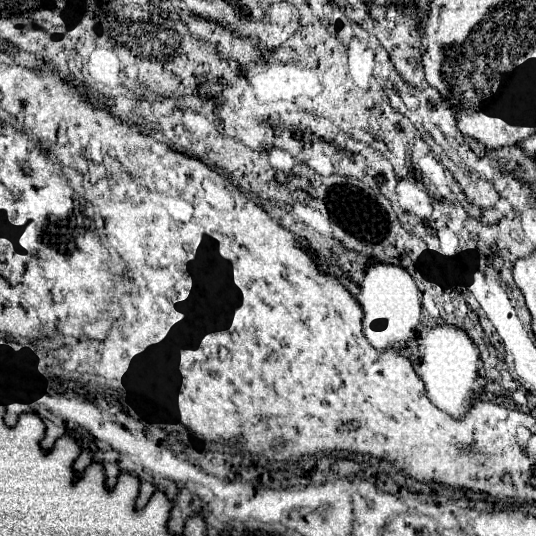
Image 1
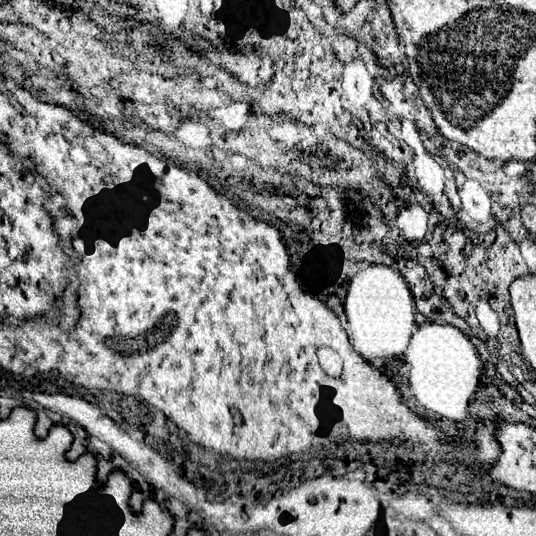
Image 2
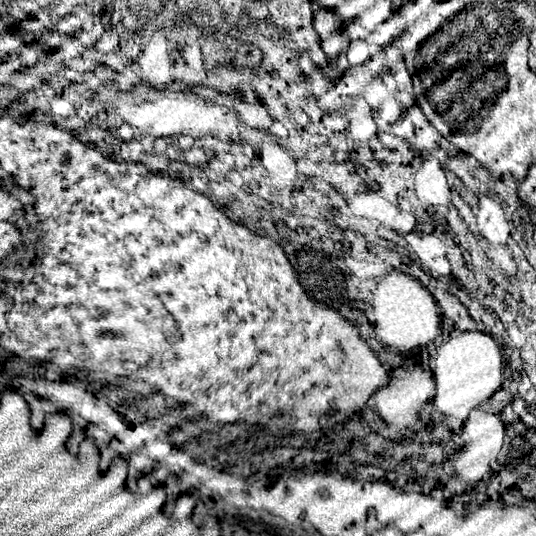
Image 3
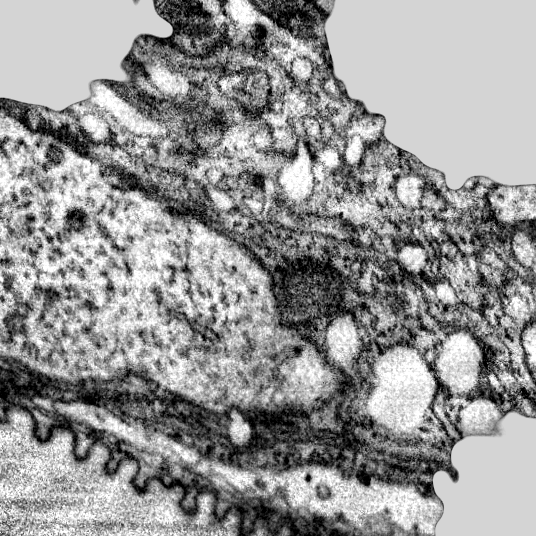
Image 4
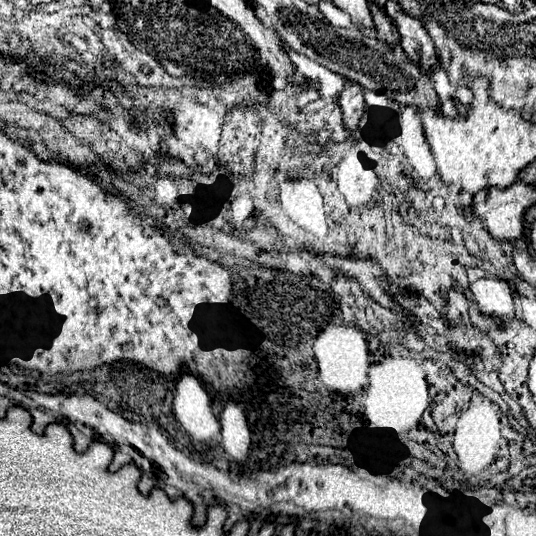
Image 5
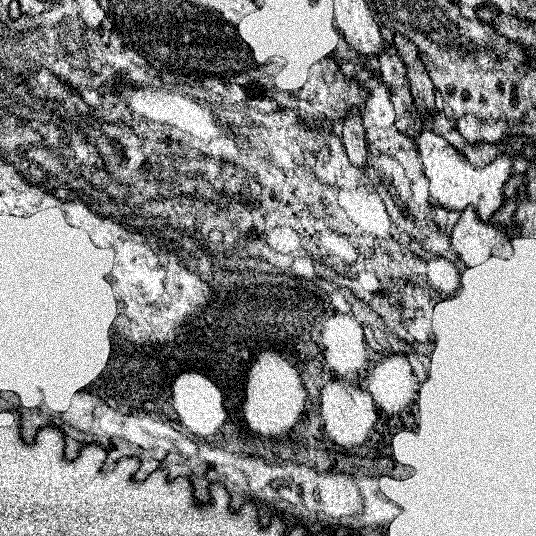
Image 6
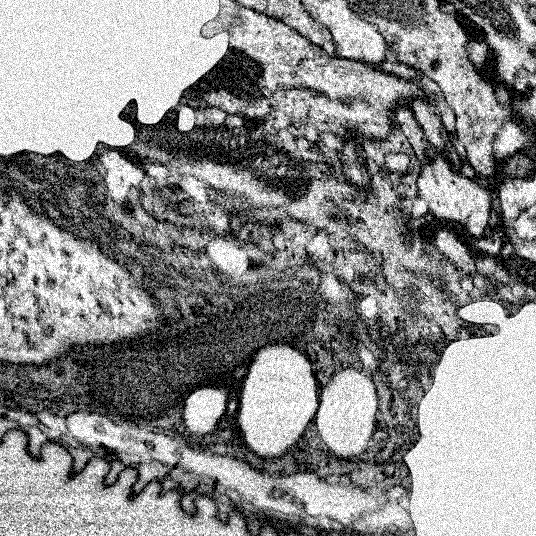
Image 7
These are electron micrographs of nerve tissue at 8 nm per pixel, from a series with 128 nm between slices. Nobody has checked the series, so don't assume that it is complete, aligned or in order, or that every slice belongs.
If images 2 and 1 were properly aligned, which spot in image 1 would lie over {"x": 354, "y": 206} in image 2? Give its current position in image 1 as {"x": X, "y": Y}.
{"x": 354, "y": 210}

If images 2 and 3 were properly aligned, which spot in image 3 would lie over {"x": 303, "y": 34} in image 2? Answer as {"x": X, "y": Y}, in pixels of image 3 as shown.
{"x": 300, "y": 58}

